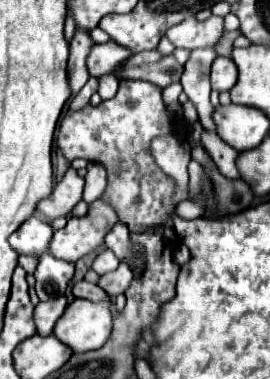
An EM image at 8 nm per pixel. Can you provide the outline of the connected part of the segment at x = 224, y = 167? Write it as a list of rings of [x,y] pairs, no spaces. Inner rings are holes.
[[[208,132],[202,134],[202,146],[210,152],[220,174],[224,174],[226,178],[240,178],[240,172],[236,166],[238,152],[232,146],[222,142],[220,136],[208,136]]]

